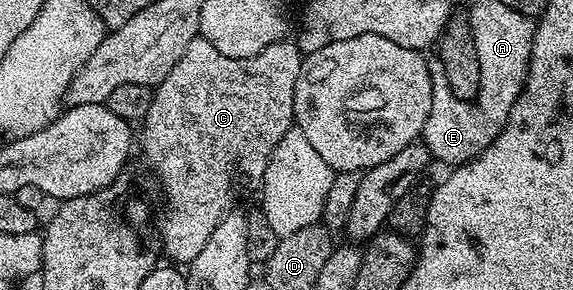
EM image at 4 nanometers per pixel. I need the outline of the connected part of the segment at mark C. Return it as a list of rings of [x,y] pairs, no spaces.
[[[199,35],[194,38],[192,43],[188,43],[188,51],[184,51],[184,55],[180,55],[180,63],[176,63],[176,67],[172,67],[172,71],[168,71],[166,78],[154,89],[152,107],[148,107],[148,115],[140,125],[142,153],[146,156],[147,163],[158,172],[158,177],[162,180],[162,193],[166,196],[166,210],[163,213],[161,210],[160,213],[160,245],[165,256],[167,253],[174,260],[171,262],[189,263],[192,259],[196,259],[196,255],[200,255],[204,243],[208,243],[208,235],[212,235],[212,231],[216,231],[223,215],[235,208],[234,200],[238,197],[238,189],[247,185],[254,191],[261,190],[264,171],[268,167],[272,151],[276,151],[280,139],[284,139],[284,135],[294,125],[294,92],[303,56],[304,54],[297,44],[293,40],[287,39],[272,43],[272,47],[264,47],[264,51],[260,51],[248,59],[232,59],[228,55],[220,55],[220,51],[216,51],[216,47],[212,47],[212,43],[208,43]]]

